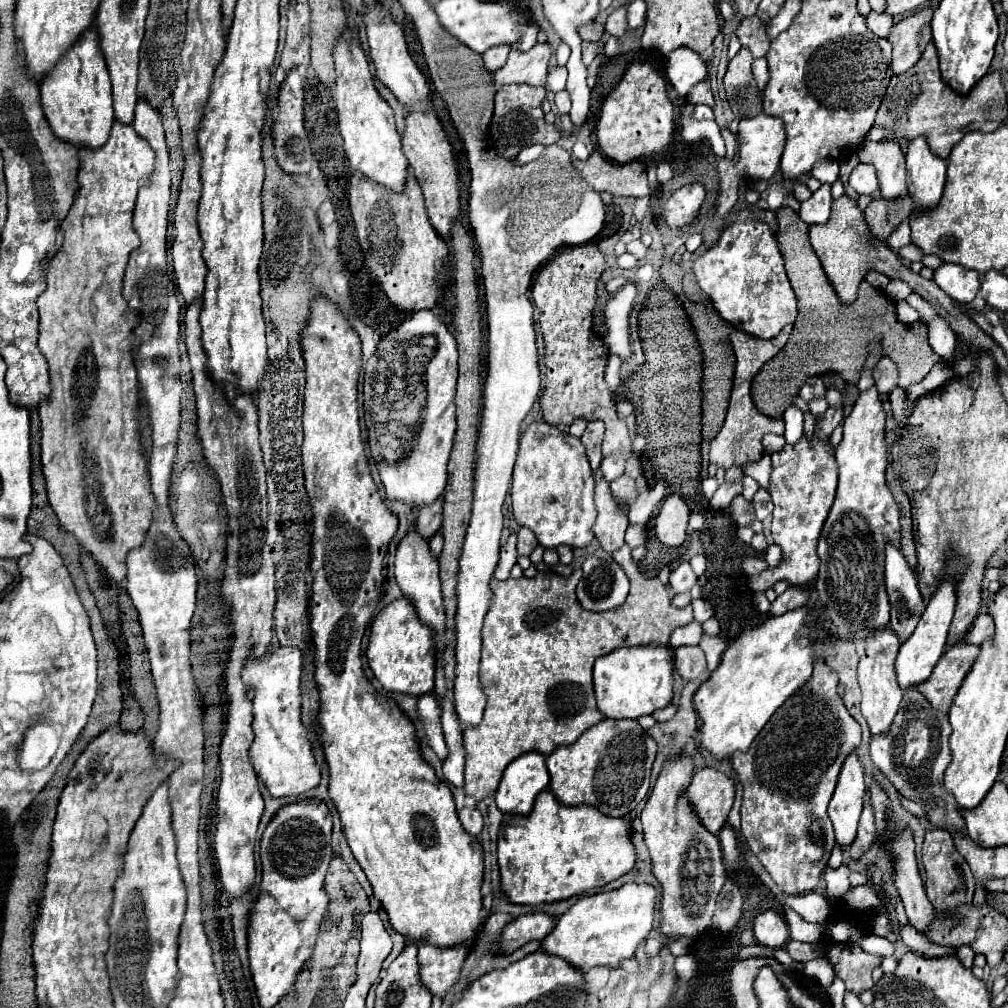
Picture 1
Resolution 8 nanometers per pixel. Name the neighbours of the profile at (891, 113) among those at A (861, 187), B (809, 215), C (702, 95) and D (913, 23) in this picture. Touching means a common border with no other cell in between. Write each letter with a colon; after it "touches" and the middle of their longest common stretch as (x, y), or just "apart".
A: apart
B: apart
C: apart
D: touches (910, 68)

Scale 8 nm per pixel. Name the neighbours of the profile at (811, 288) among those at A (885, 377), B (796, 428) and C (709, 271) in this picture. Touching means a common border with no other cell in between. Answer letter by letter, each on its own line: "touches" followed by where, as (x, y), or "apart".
A: touches (896, 366)
B: touches (785, 410)
C: touches (787, 276)

